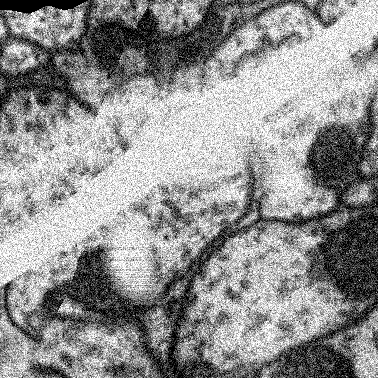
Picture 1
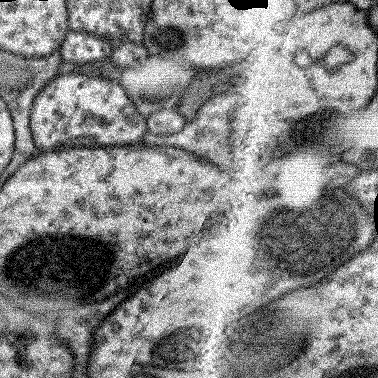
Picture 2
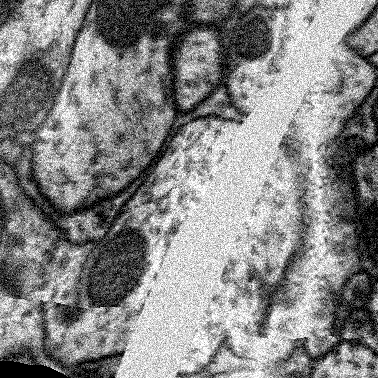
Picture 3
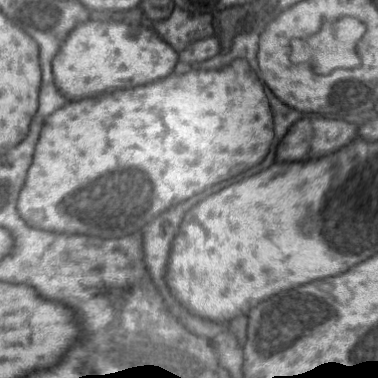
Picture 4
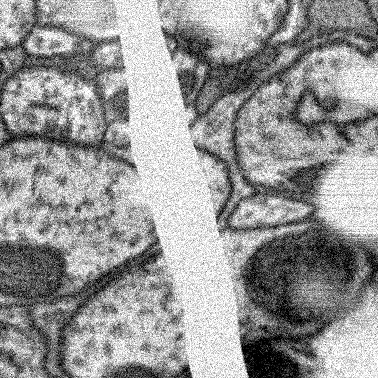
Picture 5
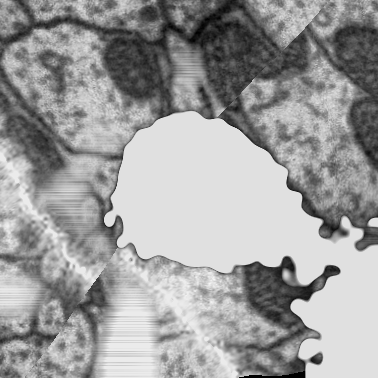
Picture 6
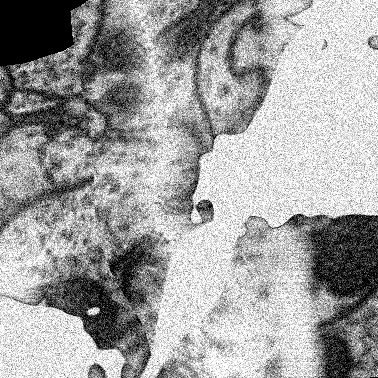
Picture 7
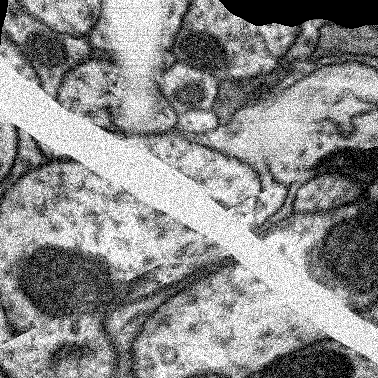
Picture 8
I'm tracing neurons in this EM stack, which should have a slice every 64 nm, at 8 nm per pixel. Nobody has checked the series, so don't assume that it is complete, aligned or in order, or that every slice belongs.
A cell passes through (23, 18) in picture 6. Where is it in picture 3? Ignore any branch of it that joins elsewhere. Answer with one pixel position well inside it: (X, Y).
(366, 39)

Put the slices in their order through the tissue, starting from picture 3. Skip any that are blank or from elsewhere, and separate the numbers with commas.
3, 4, 1, 7, 8, 5, 2, 6

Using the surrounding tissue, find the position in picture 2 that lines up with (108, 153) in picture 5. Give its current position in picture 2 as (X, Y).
(157, 142)

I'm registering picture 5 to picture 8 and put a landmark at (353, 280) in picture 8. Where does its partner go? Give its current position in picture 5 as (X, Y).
(303, 303)

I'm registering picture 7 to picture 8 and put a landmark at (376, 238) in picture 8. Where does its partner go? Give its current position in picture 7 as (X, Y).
(357, 243)

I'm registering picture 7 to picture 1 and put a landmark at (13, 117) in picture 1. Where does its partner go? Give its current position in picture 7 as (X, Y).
(16, 144)

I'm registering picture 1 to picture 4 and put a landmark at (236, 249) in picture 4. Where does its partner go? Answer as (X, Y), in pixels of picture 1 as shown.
(263, 302)

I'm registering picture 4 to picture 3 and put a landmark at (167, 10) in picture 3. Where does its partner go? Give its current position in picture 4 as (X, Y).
(377, 146)

